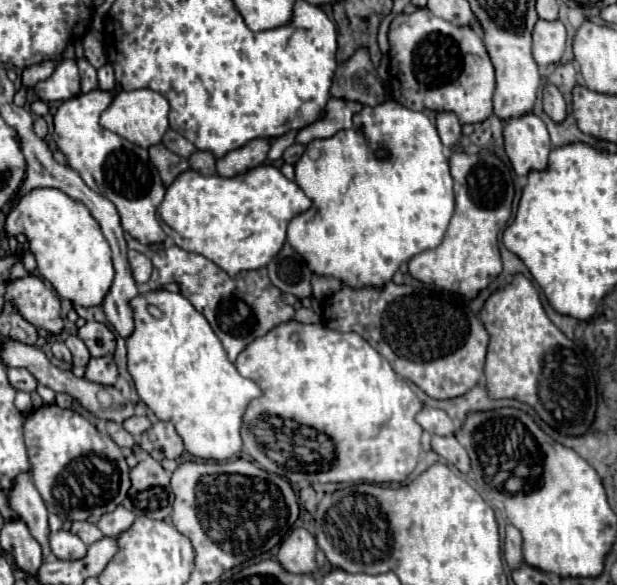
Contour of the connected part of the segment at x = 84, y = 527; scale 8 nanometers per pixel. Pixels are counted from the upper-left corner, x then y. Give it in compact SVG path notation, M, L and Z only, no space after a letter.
M73 522L71 532L77 534L87 546L93 544L93 542L97 542L97 540L101 540L101 538L105 538L103 532L99 532L97 524L91 524L91 522Z

